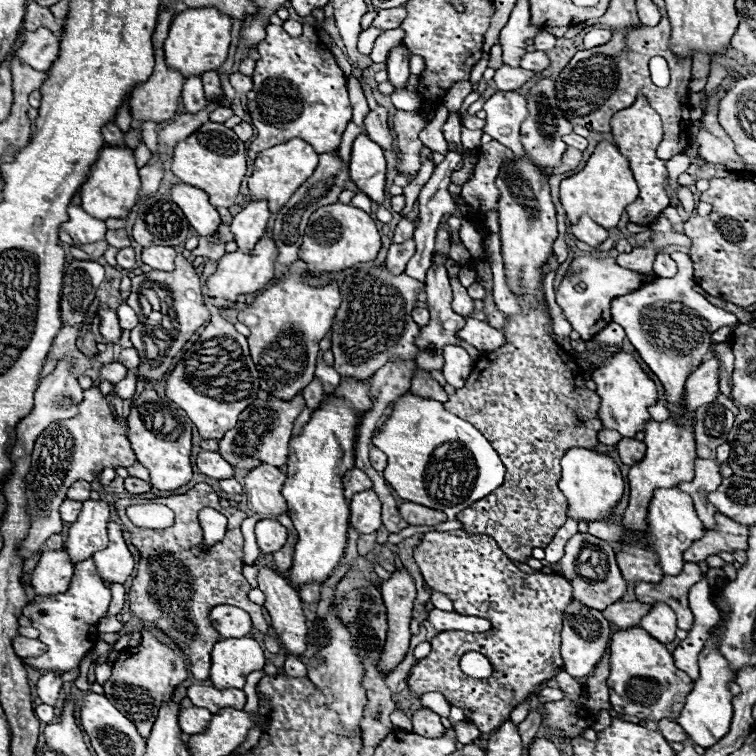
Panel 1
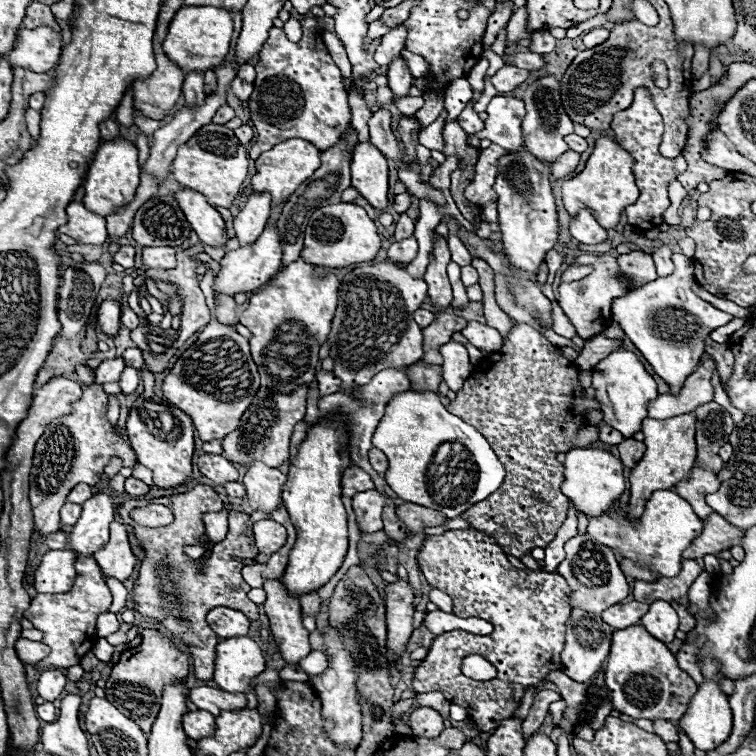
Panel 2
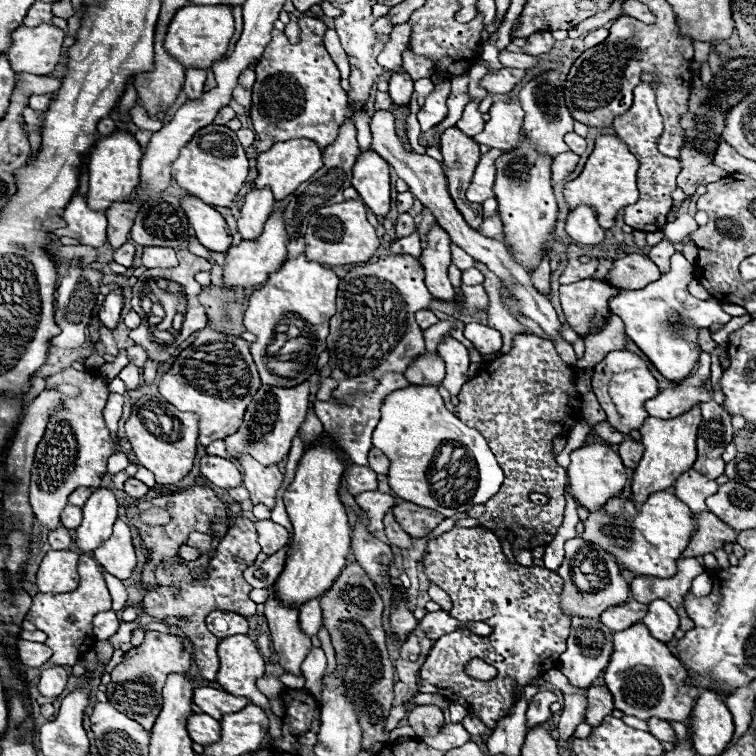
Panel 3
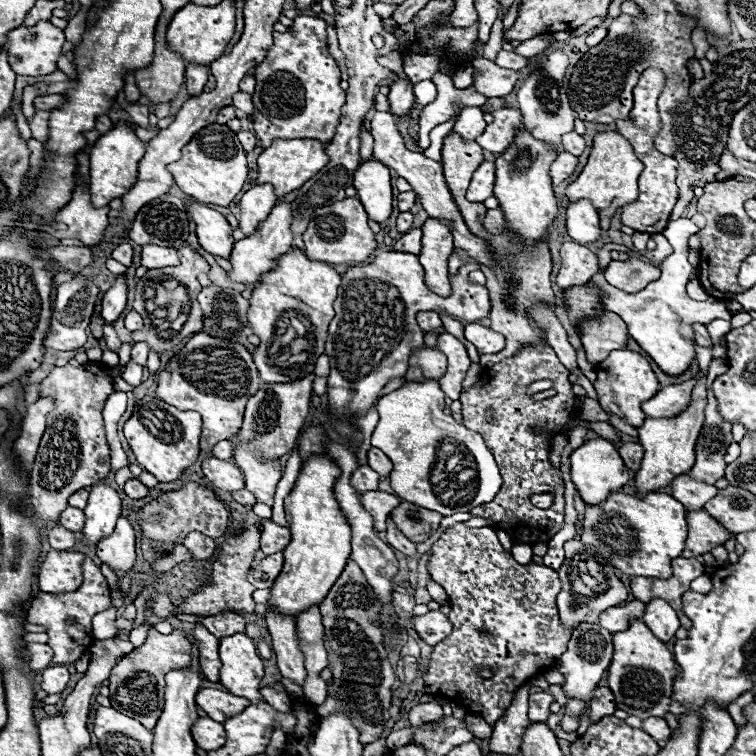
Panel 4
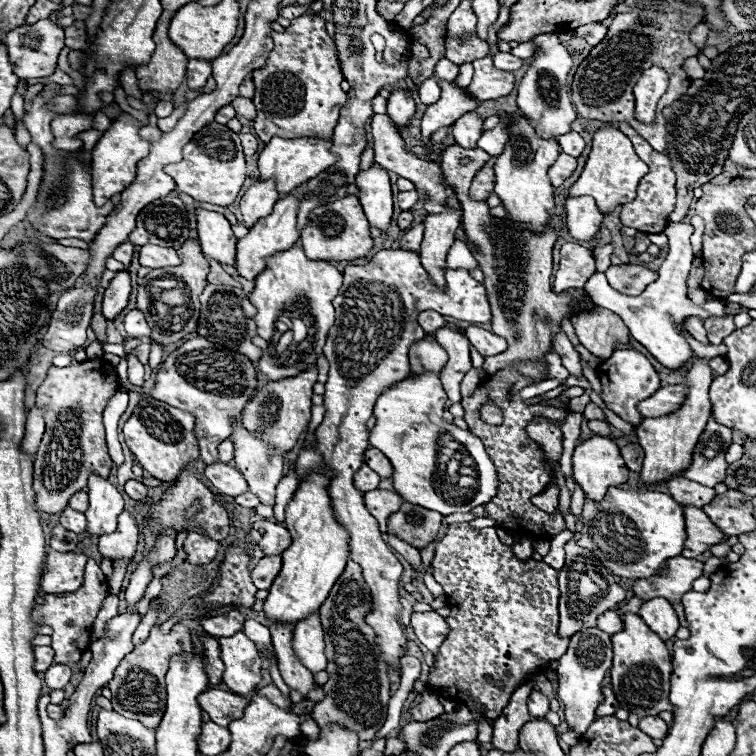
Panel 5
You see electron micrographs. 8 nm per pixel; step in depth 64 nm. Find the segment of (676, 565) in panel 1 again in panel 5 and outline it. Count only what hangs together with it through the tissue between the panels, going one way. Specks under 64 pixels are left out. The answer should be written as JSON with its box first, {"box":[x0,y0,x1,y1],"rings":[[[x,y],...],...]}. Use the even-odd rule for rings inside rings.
{"box":[578,488,684,578],"rings":[[[610,488],[602,502],[586,500],[582,524],[578,544],[588,548],[612,574],[622,578],[650,578],[684,550],[684,508],[662,492]]]}

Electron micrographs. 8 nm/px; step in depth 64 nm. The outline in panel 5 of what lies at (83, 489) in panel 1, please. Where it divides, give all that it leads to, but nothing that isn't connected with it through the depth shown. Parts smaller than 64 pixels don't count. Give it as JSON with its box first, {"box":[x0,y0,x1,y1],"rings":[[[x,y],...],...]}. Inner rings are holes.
{"box":[68,492,88,512],"rings":[[[76,492],[70,502],[68,502],[70,508],[76,508],[78,512],[84,512],[88,508],[88,494],[86,492]]]}

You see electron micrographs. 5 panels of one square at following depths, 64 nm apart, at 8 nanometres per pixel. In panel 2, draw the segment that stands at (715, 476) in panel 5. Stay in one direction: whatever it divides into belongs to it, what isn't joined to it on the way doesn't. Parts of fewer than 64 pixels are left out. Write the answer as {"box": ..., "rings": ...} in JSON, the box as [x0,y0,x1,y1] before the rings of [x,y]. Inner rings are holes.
{"box":[696,402,734,472],"rings":[[[716,402],[698,406],[696,410],[696,444],[698,464],[708,466],[712,472],[720,472],[724,462],[718,458],[718,450],[728,442],[734,428],[730,414]]]}

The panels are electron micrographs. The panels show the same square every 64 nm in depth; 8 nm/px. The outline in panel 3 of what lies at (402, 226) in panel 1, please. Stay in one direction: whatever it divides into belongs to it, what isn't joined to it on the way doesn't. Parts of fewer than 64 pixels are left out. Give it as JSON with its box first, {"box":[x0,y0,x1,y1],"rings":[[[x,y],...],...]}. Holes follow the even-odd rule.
{"box":[396,212,416,238],"rings":[[[408,212],[400,214],[398,220],[396,220],[396,238],[400,238],[400,236],[410,236],[414,230],[416,230],[416,226],[414,226],[412,216],[410,216]]]}

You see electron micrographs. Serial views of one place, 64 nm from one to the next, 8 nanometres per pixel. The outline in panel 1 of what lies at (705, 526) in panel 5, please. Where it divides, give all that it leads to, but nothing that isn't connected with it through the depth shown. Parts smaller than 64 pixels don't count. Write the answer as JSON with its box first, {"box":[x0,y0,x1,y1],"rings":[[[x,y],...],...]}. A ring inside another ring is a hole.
{"box":[684,514,750,564],"rings":[[[716,514],[716,528],[706,530],[706,534],[684,552],[684,560],[698,564],[712,554],[720,554],[720,552],[732,554],[734,550],[746,550],[748,532],[750,532],[748,526],[728,520],[728,516],[724,514]]]}

